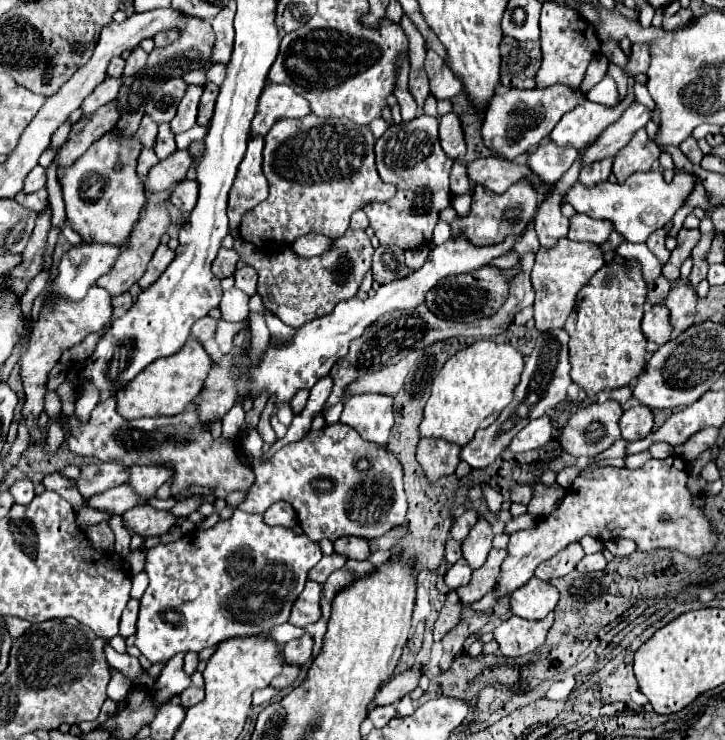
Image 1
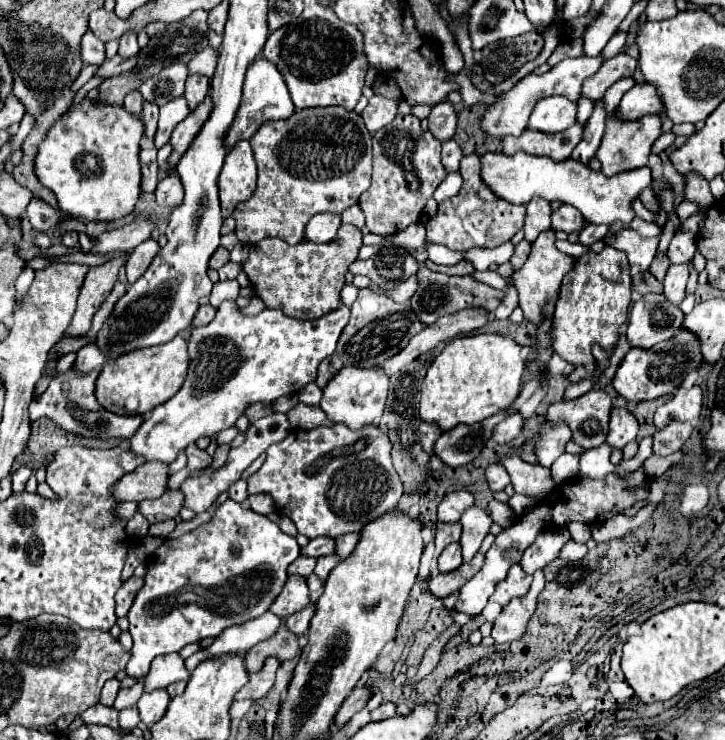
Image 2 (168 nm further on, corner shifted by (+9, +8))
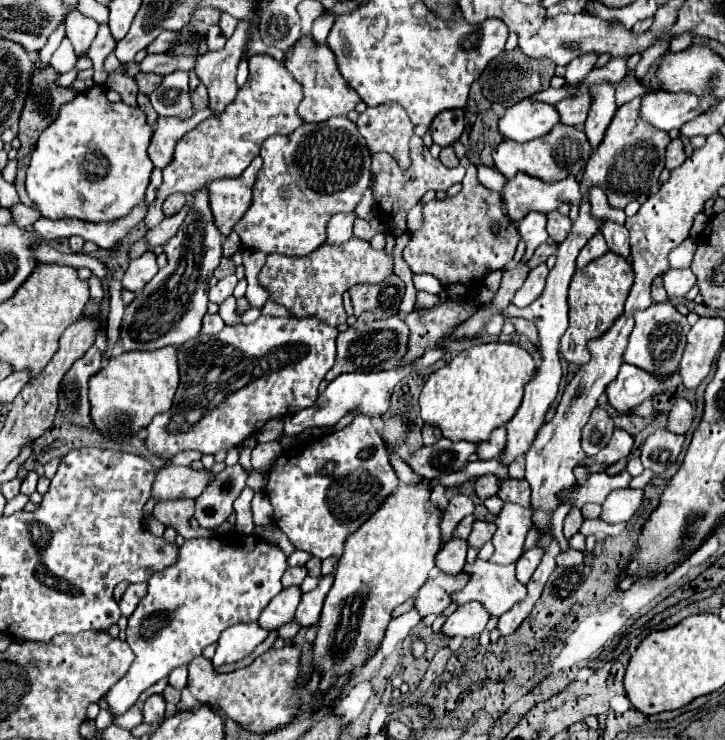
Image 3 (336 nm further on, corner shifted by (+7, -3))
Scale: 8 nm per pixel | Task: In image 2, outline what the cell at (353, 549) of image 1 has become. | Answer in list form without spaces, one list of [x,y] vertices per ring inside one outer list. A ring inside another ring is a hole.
[[[316,537],[316,539],[310,539],[306,547],[302,547],[302,555],[308,555],[308,557],[322,557],[332,553],[336,553],[336,539],[332,537]]]

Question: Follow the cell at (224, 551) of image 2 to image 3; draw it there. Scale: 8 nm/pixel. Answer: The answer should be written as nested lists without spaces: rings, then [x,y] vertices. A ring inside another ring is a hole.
[[[230,534],[230,536],[218,536],[218,538],[194,538],[186,540],[180,548],[180,560],[156,572],[148,580],[148,594],[138,604],[134,614],[128,618],[126,628],[126,642],[134,652],[134,662],[124,674],[124,678],[106,692],[106,704],[110,714],[116,718],[124,714],[130,706],[134,706],[144,690],[148,690],[158,680],[166,678],[176,666],[190,664],[192,658],[200,656],[202,650],[214,642],[218,642],[220,634],[238,622],[256,622],[260,612],[270,604],[270,600],[280,594],[282,584],[280,578],[286,572],[286,554],[270,546],[258,536],[242,536],[242,534]]]

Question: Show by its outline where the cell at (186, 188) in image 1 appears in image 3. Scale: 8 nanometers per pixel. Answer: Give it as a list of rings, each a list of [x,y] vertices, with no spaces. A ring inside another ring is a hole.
[[[172,194],[164,200],[164,216],[174,216],[176,212],[182,210],[182,206],[186,204],[186,196],[184,194]]]

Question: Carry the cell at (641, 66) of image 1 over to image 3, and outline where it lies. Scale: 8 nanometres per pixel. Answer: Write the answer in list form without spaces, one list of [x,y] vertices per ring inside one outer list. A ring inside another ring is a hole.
[[[582,92],[576,98],[566,98],[566,100],[558,102],[556,108],[558,108],[562,124],[568,124],[568,126],[582,124],[590,110],[590,94]]]

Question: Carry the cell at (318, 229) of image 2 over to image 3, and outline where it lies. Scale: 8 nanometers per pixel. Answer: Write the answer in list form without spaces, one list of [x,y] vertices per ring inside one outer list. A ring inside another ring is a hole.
[[[342,212],[330,218],[328,222],[328,240],[330,244],[342,244],[352,238],[352,226],[356,220],[356,212]]]

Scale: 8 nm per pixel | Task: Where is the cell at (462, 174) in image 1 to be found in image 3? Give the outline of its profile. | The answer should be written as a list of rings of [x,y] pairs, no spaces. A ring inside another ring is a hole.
[[[452,146],[442,148],[442,152],[440,152],[440,162],[442,162],[444,166],[448,166],[448,168],[454,168],[454,166],[460,164],[458,158],[456,158],[456,154],[454,154],[454,148],[452,148]]]

